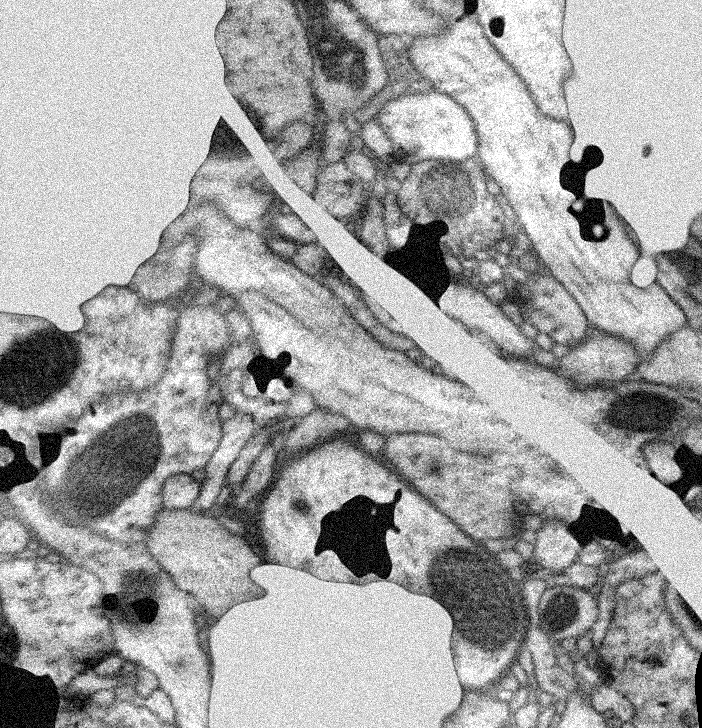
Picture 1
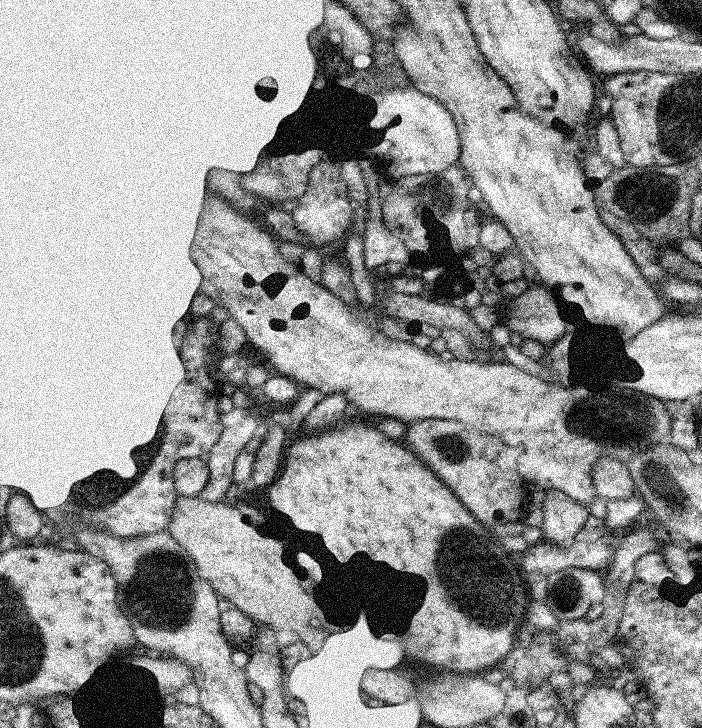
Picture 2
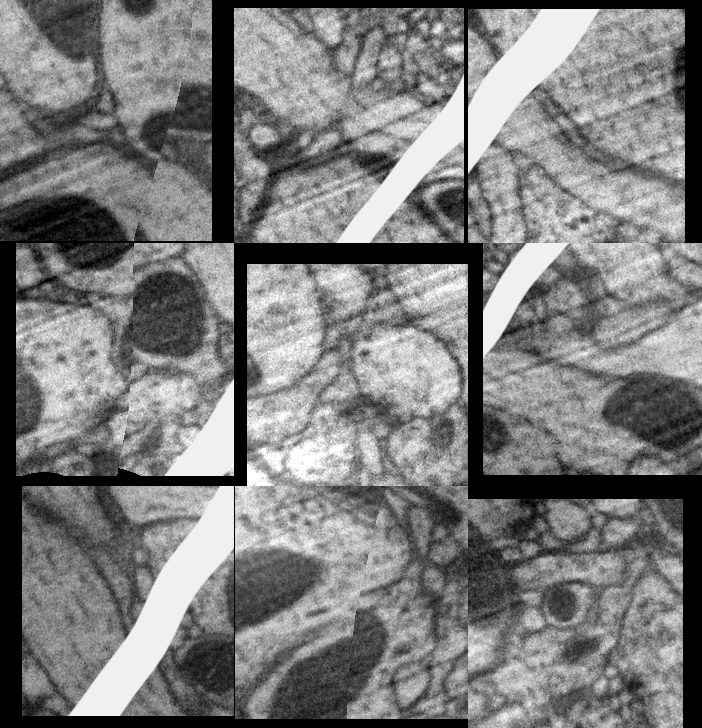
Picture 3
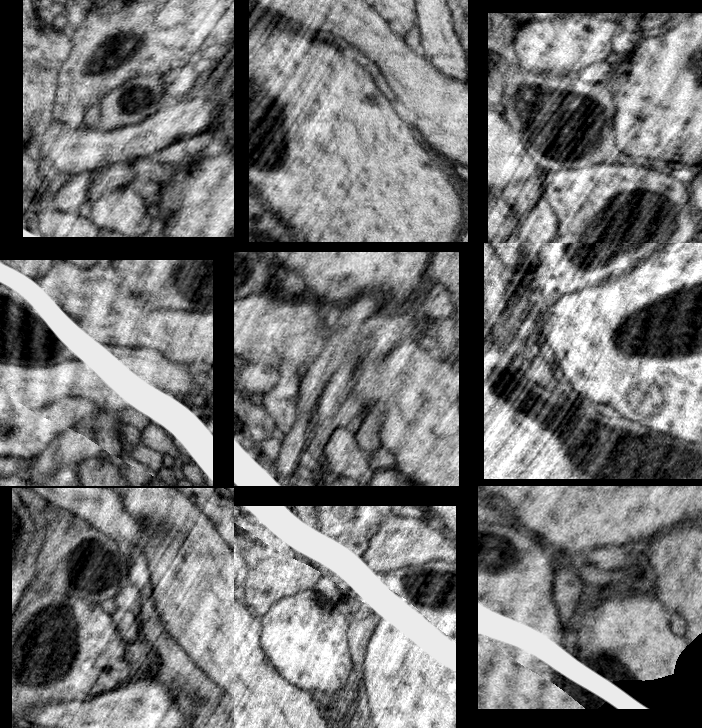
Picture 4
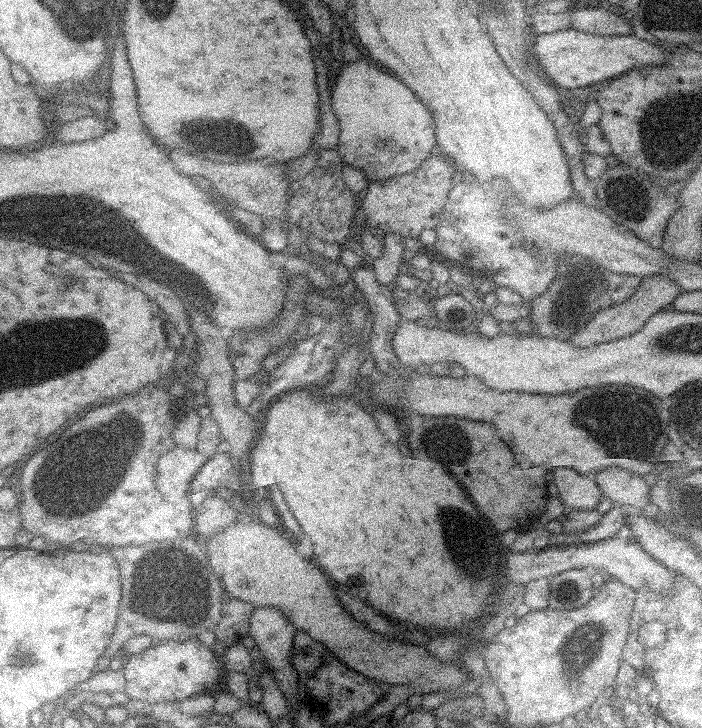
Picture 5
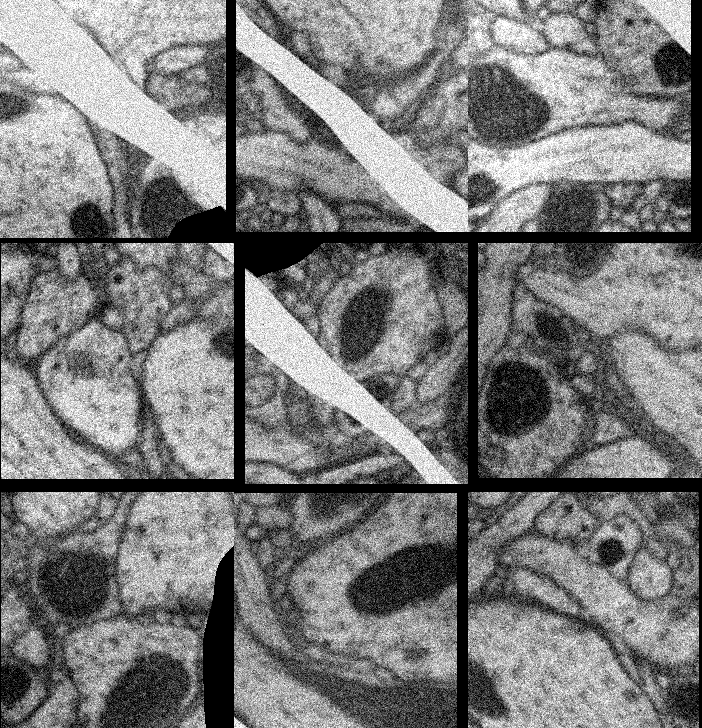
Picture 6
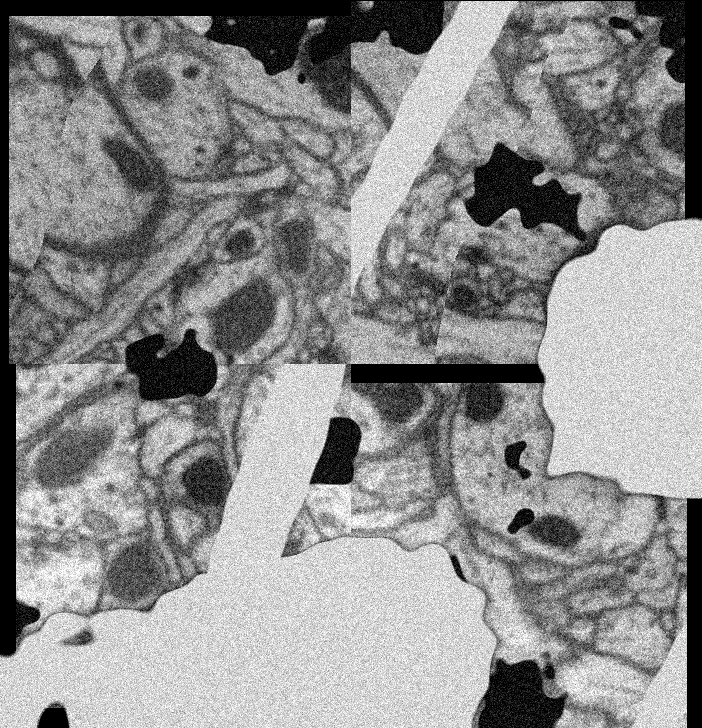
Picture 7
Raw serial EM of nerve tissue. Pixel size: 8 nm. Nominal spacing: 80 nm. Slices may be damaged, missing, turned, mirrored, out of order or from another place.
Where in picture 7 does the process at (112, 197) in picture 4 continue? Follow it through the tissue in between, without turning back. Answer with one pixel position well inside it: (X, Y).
(262, 130)

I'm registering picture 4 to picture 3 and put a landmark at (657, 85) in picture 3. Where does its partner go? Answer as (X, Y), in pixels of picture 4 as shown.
(304, 118)

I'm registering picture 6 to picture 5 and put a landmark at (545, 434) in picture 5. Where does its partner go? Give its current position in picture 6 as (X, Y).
(581, 85)

